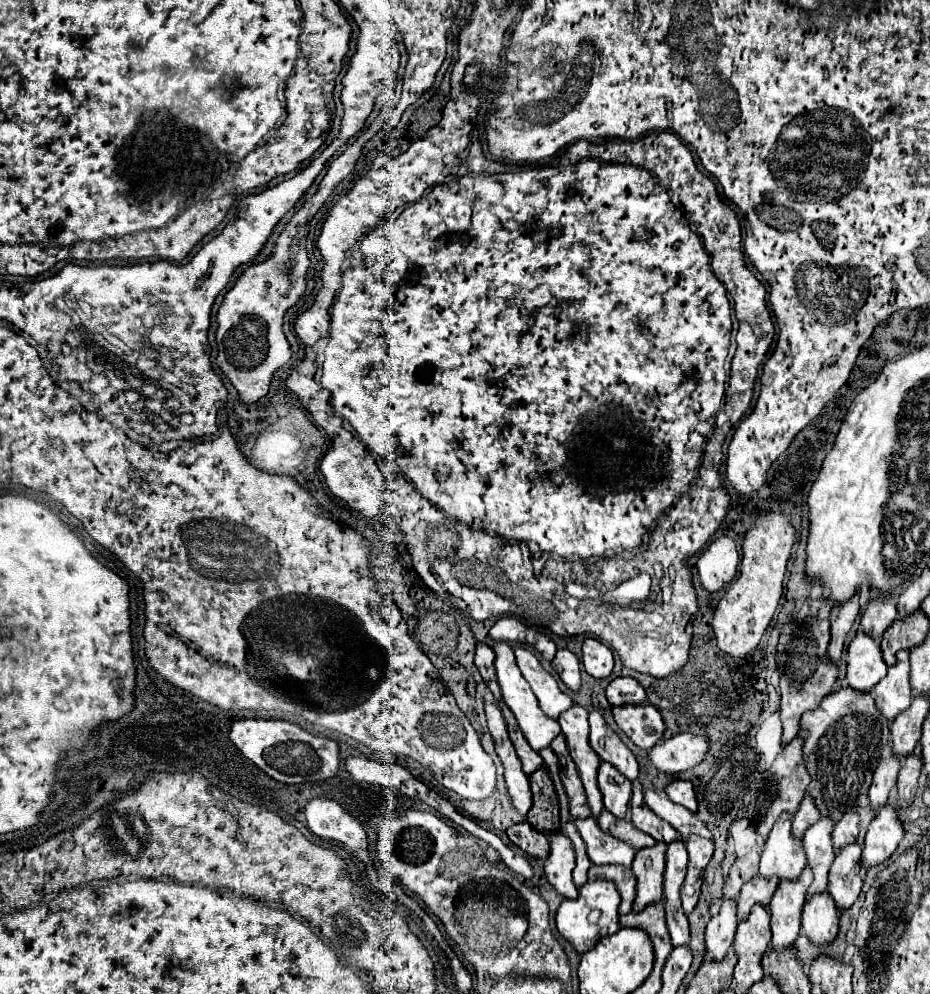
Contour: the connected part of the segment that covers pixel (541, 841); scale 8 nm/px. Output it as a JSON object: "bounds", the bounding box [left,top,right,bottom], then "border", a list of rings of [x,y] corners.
{"bounds":[507,822,549,858],"border":[[[529,822],[515,824],[507,830],[507,836],[513,844],[517,844],[521,850],[525,850],[533,858],[547,858],[549,856],[549,840],[545,834],[537,832]]]}

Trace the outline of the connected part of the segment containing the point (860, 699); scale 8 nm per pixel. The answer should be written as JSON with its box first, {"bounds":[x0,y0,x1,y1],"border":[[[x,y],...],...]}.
{"bounds":[801,686,891,822],"border":[[[847,686],[827,694],[817,710],[801,716],[801,732],[805,732],[803,760],[811,776],[807,794],[813,796],[821,816],[829,816],[829,820],[837,822],[849,808],[859,810],[861,806],[869,806],[867,790],[891,734],[889,722],[875,708],[873,694],[863,694]]]}

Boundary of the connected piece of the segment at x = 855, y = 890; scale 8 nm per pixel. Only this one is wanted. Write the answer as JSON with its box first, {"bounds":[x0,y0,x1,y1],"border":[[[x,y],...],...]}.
{"bounds":[829,844,861,910],"border":[[[853,844],[843,848],[829,870],[829,892],[837,904],[837,908],[849,910],[861,892],[861,846]]]}

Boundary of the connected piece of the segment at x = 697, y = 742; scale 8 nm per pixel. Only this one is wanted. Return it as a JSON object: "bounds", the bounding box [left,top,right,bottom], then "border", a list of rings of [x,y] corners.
{"bounds":[649,734,707,774],"border":[[[679,734],[669,740],[657,742],[649,748],[649,760],[665,774],[679,774],[691,770],[707,754],[707,738],[695,734]]]}

